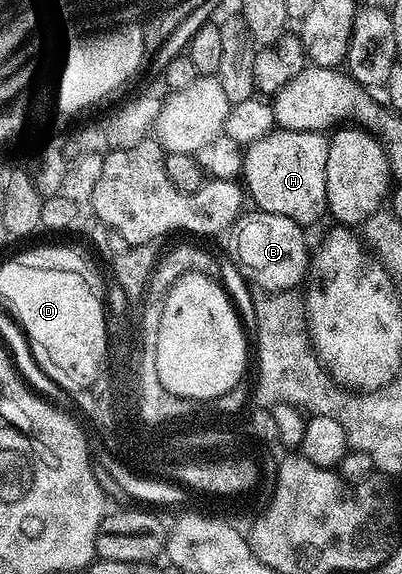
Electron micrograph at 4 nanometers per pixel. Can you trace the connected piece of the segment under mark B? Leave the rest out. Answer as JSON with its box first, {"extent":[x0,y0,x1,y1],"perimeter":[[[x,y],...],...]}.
{"extent":[229,210,309,289],"perimeter":[[[258,210],[244,211],[229,229],[232,252],[230,255],[235,264],[242,269],[246,279],[256,287],[298,289],[304,283],[309,267],[309,249],[304,229],[304,225],[293,222],[293,218],[285,218],[285,214]]]}

